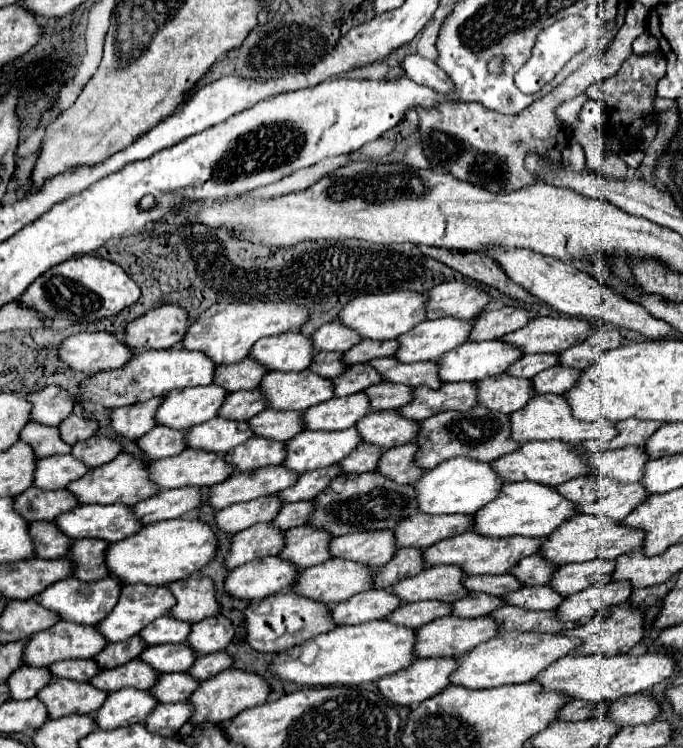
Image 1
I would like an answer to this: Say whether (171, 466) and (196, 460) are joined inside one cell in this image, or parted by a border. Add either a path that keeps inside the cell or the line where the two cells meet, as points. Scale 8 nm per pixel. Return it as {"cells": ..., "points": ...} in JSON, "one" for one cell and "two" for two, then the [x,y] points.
{"cells":"one","points":[[184,462]]}

